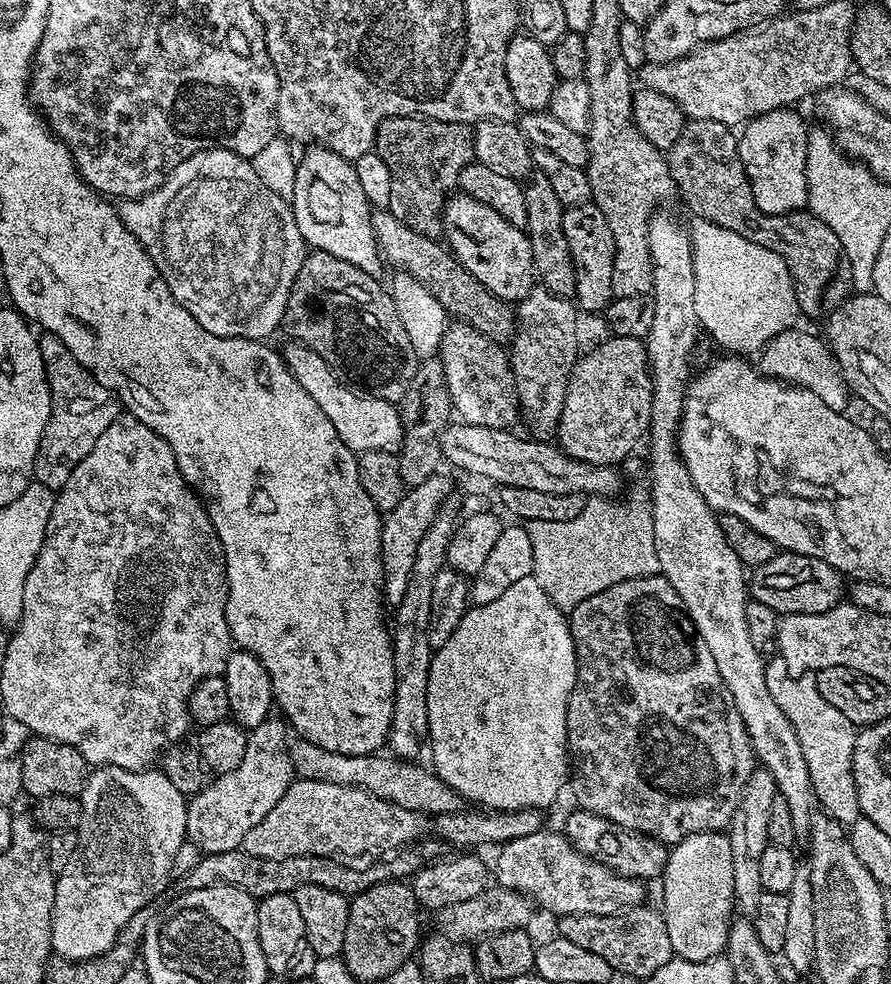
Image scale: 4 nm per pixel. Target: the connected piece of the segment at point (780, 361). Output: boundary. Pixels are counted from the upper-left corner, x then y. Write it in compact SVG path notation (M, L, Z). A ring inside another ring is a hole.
M793 326L770 338L770 342L765 344L759 353L759 371L765 376L771 376L773 380L810 390L818 394L818 398L822 398L822 402L826 402L830 410L843 413L848 404L848 396L850 397L849 386L844 381L844 375L840 372L831 348L819 335L817 336L812 332L803 332L800 326Z

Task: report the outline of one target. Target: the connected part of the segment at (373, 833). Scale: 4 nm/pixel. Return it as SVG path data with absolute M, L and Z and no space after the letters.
M296 778L278 806L246 834L242 848L258 858L337 856L345 862L360 862L363 856L387 858L425 835L424 820L421 813L386 802L361 788Z

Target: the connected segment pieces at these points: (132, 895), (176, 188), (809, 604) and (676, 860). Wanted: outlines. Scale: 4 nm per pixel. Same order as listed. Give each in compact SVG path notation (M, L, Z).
M96 766L89 771L86 786L78 797L82 806L82 822L78 829L80 838L80 847L78 849L78 858L73 859L72 863L66 866L66 870L59 873L56 882L56 893L54 894L54 910L52 911L52 950L59 959L62 960L89 960L95 956L101 956L106 950L110 950L110 946L114 946L114 942L120 937L120 931L130 922L130 918L134 918L134 914L138 914L138 910L149 907L155 896L164 896L166 889L173 879L174 873L172 863L174 862L174 853L178 850L178 846L186 843L188 831L186 830L186 818L188 817L188 800L174 786L174 782L170 782L170 778L166 778L166 774L159 770L145 770L143 772L135 772L134 770L122 770L122 766Z
M208 148L204 152L186 158L186 162L179 164L166 178L166 182L162 182L162 186L158 186L150 194L139 196L136 200L123 201L119 205L118 211L126 230L130 230L130 234L134 234L134 238L138 238L138 242L142 242L142 246L146 250L146 254L150 254L154 266L158 266L158 270L162 273L170 271L168 267L172 270L175 278L172 282L173 293L184 305L184 309L195 318L198 326L202 326L202 330L226 338L241 336L247 340L263 341L268 338L264 336L270 335L275 328L281 327L290 286L294 286L294 278L298 278L298 270L306 255L306 245L298 230L298 222L292 213L291 203L285 197L275 193L274 190L268 189L259 180L251 159L234 154L225 148Z
M777 551L766 566L758 566L750 572L751 599L770 606L781 617L794 614L822 614L841 603L846 588L840 585L841 573L834 566L813 556L803 556L797 552Z
M723 831L690 834L677 844L671 845L666 870L662 877L664 884L664 908L662 915L666 922L666 934L670 934L670 946L679 959L686 962L706 962L721 955L728 947L728 931L734 919L734 861L730 854L730 842Z

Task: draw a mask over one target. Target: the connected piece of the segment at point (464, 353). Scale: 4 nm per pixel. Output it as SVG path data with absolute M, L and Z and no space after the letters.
M463 322L449 323L441 340L438 362L444 371L455 415L463 423L508 430L515 420L521 419L509 353L489 336Z

